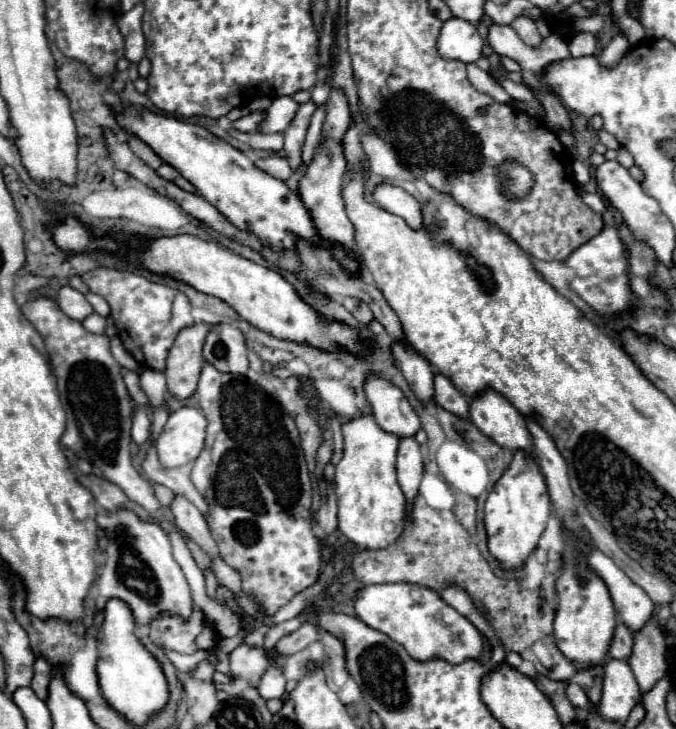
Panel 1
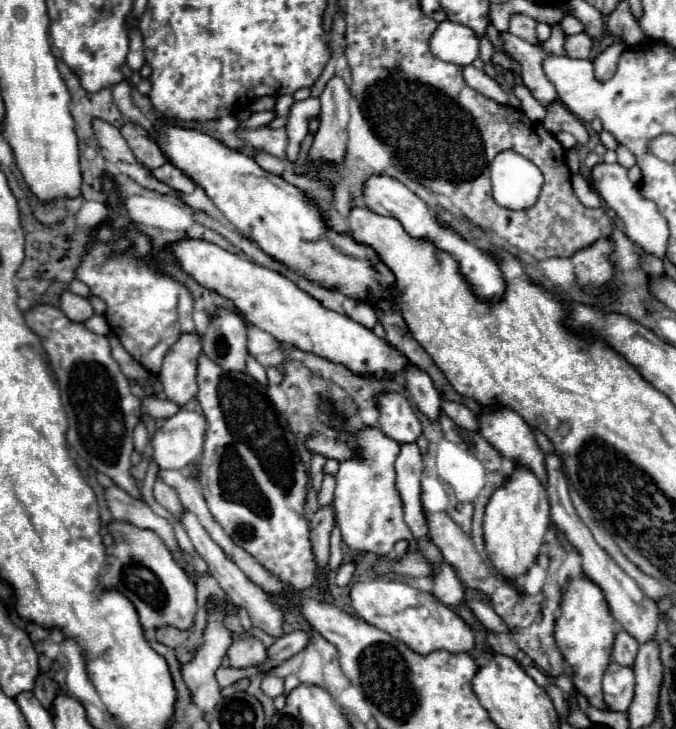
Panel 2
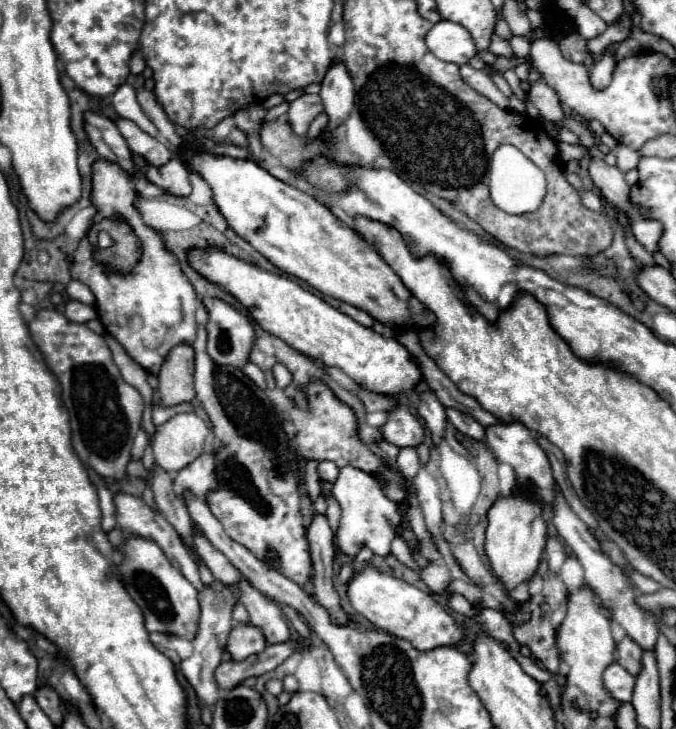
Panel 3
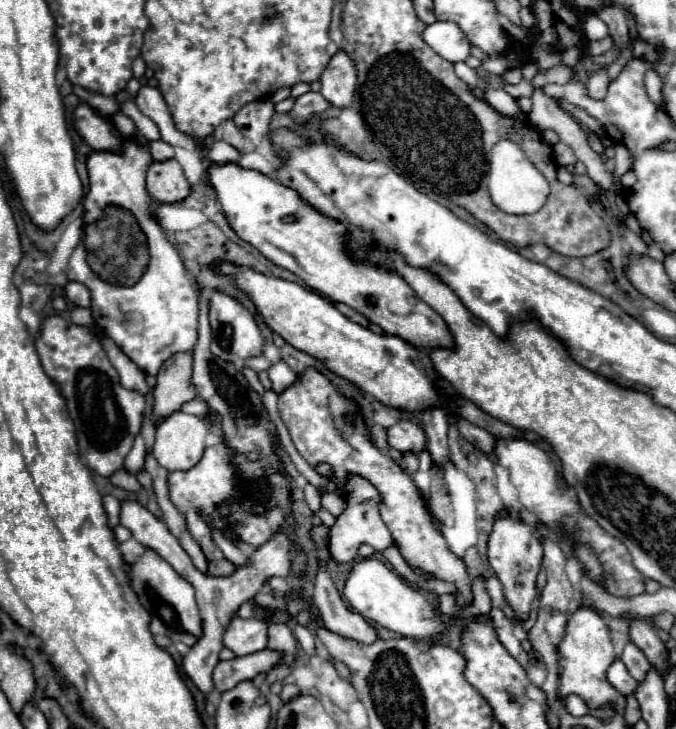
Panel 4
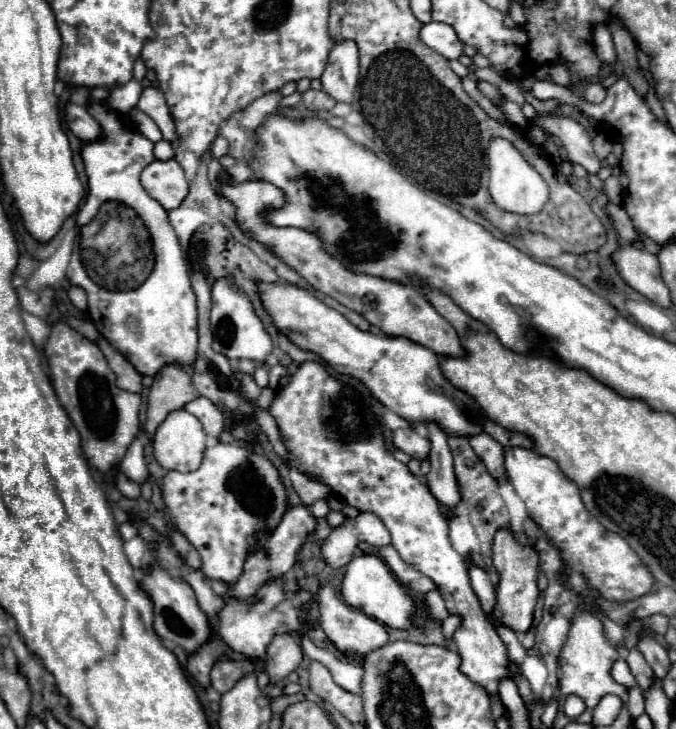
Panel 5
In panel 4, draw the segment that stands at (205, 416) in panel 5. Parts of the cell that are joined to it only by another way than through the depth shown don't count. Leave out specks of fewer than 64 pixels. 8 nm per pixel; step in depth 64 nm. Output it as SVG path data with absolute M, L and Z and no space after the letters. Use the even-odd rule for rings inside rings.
M190 400L190 402L186 402L180 410L182 410L182 412L188 412L188 414L202 416L202 418L210 414L210 412L208 412L208 406L206 406L202 400Z

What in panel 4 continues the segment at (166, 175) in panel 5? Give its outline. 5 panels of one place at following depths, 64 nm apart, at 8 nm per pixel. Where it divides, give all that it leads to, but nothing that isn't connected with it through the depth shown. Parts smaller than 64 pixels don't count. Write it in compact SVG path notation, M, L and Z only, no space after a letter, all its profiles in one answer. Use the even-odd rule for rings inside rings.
M176 160L154 162L146 174L146 190L158 202L180 202L190 196L190 184Z

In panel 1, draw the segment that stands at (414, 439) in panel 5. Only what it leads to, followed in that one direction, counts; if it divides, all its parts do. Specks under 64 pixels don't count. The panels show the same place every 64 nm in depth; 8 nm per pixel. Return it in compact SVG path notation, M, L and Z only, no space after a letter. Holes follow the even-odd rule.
M376 372L368 374L368 380L364 382L364 392L372 406L374 420L376 424L380 424L380 428L396 434L398 438L414 436L418 432L420 418L412 410L404 392L390 380L376 376Z

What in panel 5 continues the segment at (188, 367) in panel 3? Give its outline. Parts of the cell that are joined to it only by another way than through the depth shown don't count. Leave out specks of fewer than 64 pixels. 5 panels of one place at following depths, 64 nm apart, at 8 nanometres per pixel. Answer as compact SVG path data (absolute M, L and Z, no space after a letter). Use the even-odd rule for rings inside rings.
M172 362L172 364L166 364L154 376L154 384L148 394L148 420L144 424L144 432L148 436L144 452L146 452L146 464L150 470L150 476L158 484L162 482L164 468L158 466L158 462L152 456L152 436L170 412L180 410L186 402L194 398L196 398L196 392L192 386L192 370L188 366L180 362Z

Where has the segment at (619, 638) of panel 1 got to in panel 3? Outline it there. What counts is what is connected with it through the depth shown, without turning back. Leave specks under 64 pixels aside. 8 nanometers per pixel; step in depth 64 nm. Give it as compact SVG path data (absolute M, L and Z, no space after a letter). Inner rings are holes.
M624 636L622 642L618 642L616 662L620 666L624 666L632 676L636 676L640 672L640 656L642 656L642 648L632 638Z

